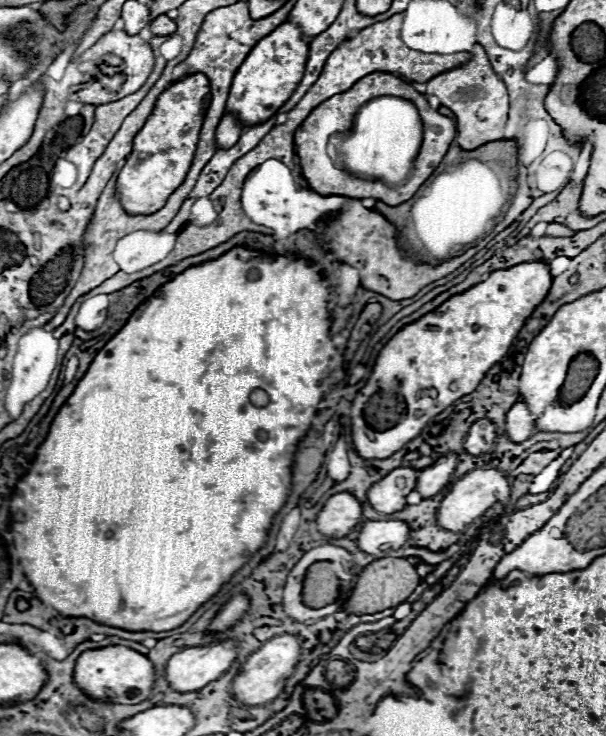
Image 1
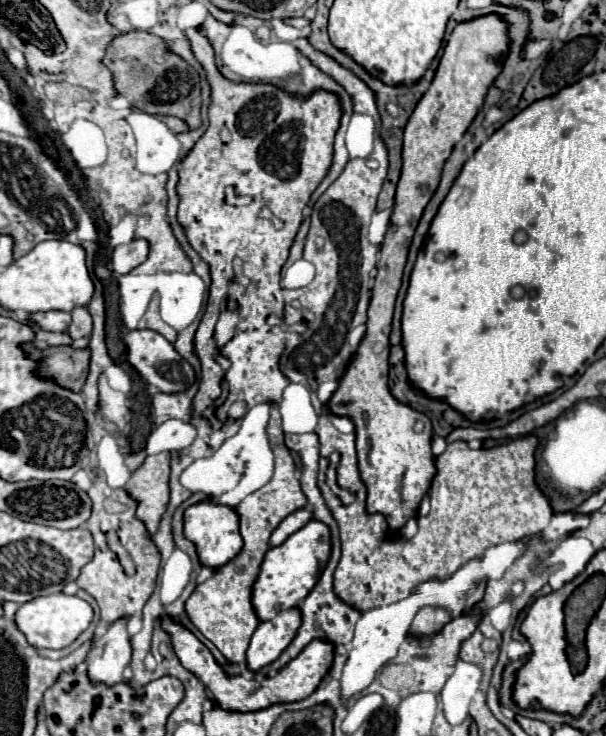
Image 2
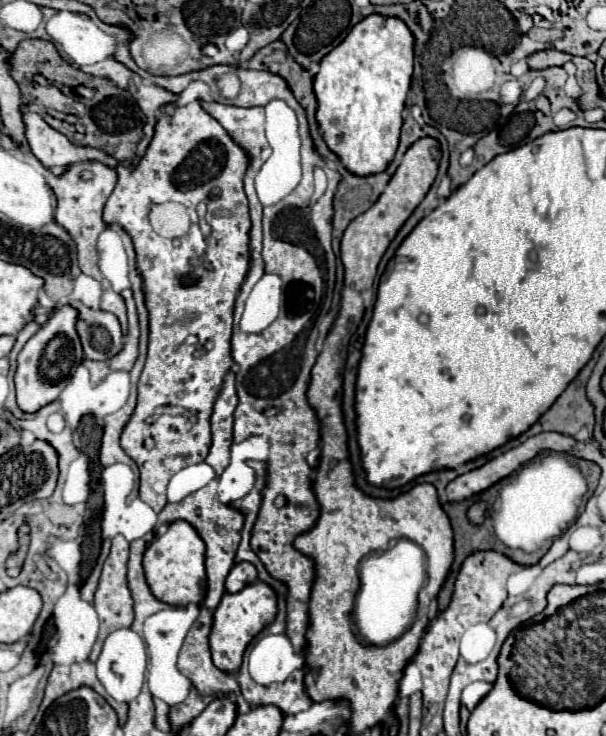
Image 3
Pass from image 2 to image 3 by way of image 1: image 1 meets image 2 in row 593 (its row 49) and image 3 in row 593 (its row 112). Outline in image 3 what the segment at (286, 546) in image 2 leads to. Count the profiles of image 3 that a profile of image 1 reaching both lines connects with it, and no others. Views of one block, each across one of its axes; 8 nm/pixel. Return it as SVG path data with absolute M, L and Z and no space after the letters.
M254 582L236 594L224 594L214 612L214 624L208 638L212 662L216 664L216 668L228 674L236 674L242 664L242 654L246 646L266 624L274 620L274 616L276 616L276 592L264 582Z

